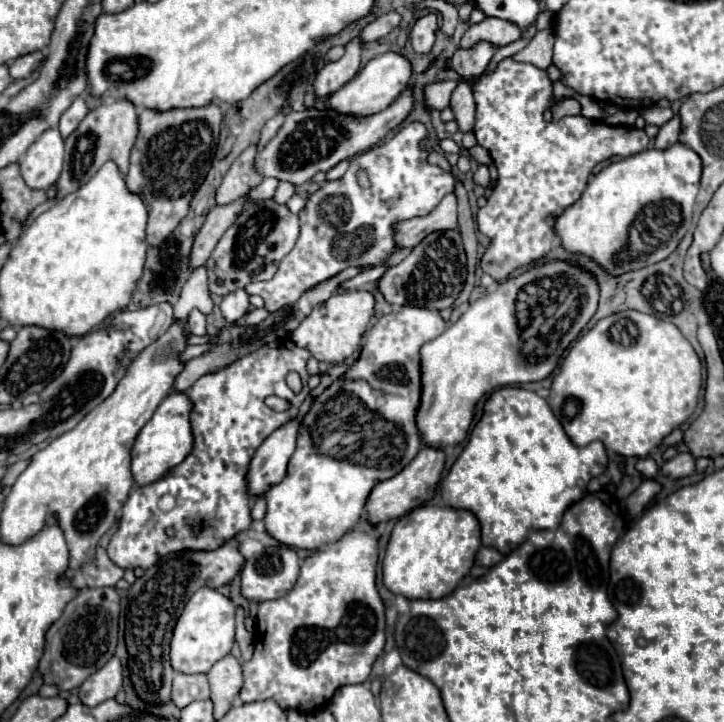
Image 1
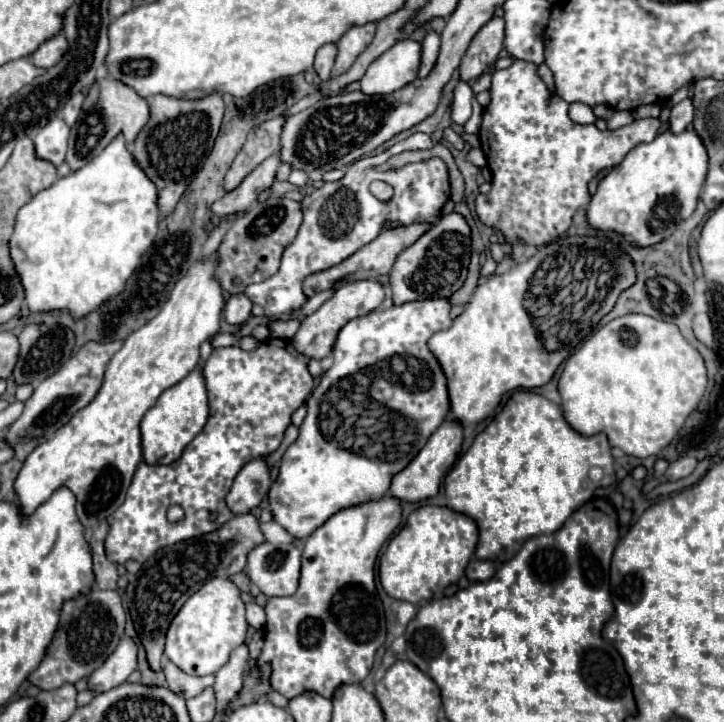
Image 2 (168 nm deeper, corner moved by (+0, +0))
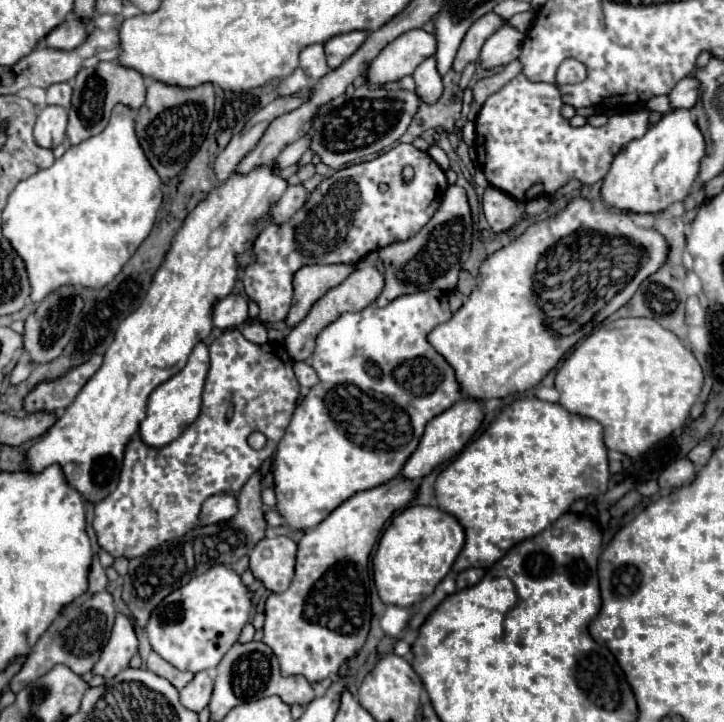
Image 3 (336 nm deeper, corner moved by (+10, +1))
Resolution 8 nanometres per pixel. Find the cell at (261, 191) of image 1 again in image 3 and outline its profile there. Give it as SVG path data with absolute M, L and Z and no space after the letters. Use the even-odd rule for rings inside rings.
M300 137L298 141L294 141L292 145L288 145L282 153L280 153L280 157L276 159L276 163L278 163L278 167L290 167L290 165L294 165L294 163L298 163L298 159L304 155L304 151L308 149L308 137Z

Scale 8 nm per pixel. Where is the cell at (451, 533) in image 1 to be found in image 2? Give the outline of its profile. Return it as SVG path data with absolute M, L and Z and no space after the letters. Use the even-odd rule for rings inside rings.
M420 506L388 542L378 566L380 584L386 594L396 600L422 604L422 600L432 598L434 592L444 590L464 576L476 544L478 528L470 516L442 506Z

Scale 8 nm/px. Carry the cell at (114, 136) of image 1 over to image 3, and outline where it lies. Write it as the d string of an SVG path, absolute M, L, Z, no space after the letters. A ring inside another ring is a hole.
M102 61L96 67L80 69L80 73L74 77L74 97L72 107L68 111L68 127L66 137L72 145L78 145L80 141L86 141L88 137L94 137L96 133L102 133L110 121L112 109L122 103L130 107L132 111L138 111L140 105L144 105L144 77L128 67L118 65L116 61Z

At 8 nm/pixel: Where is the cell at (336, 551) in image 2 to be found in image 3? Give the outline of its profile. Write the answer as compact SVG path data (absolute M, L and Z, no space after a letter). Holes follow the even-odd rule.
M394 477L392 481L368 491L360 491L338 505L320 525L308 529L298 543L296 577L284 593L272 593L266 599L264 609L264 643L276 653L280 661L280 673L284 677L304 675L308 683L320 683L330 675L336 675L364 645L370 631L370 589L368 589L368 557L384 527L384 523L400 509L404 509L414 497L412 481Z

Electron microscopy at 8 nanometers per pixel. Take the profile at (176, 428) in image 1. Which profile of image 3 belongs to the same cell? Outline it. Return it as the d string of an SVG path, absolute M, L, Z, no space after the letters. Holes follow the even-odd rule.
M198 343L190 357L186 367L170 377L168 381L164 381L162 385L158 385L150 397L148 397L148 411L144 421L140 423L140 437L148 447L154 449L162 449L164 445L176 441L176 437L180 437L180 433L184 433L184 429L188 425L192 425L192 421L198 417L200 413L200 405L202 405L202 387L204 387L204 379L208 373L208 347L204 343Z

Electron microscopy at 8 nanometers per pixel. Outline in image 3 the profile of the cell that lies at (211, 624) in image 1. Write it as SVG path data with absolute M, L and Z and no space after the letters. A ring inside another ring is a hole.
M214 565L206 573L170 593L152 613L146 635L152 649L180 671L198 673L218 667L224 653L238 641L242 627L250 619L252 595L240 577L226 565Z

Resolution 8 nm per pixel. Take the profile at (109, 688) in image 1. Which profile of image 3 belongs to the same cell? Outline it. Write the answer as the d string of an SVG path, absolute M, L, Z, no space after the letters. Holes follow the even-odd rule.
M118 613L116 623L112 627L112 635L110 635L106 647L102 649L102 655L100 655L98 663L94 665L92 673L100 675L104 679L112 679L122 669L128 667L128 663L136 655L136 651L138 651L138 639L134 633L134 625L128 617Z

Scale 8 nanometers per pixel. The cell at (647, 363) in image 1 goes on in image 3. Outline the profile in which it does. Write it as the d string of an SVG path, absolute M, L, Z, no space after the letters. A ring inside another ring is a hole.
M616 319L594 329L570 351L556 373L560 405L580 417L596 419L604 427L606 447L628 457L642 455L654 443L666 439L672 431L682 427L702 389L702 383L704 375L692 351L654 319Z

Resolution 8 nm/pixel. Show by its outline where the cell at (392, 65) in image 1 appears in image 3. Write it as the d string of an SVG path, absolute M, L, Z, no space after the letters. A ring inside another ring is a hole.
M412 29L388 43L380 55L366 69L366 85L378 89L386 83L396 83L406 75L412 75L416 65L434 55L436 39L432 33Z

